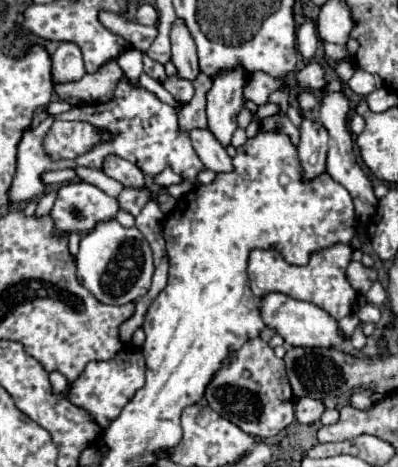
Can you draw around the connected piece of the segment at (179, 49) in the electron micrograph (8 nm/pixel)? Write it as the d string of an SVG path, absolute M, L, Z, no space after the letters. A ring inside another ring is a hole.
M176 19L172 25L170 43L172 43L172 63L176 65L178 75L192 81L200 69L198 69L194 39L182 19Z

